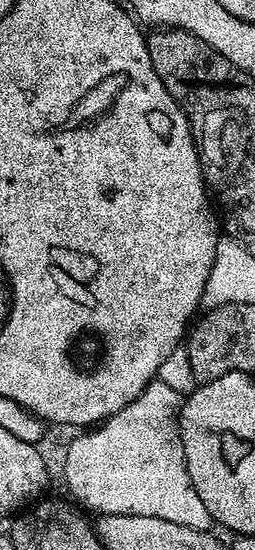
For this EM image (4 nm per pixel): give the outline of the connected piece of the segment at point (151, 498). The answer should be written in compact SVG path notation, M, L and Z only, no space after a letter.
M157 378L146 387L140 395L124 410L112 414L101 424L91 427L89 430L82 430L78 437L66 448L66 461L62 464L62 476L66 479L66 488L83 504L83 509L91 508L94 514L111 516L112 514L132 514L133 516L143 516L144 518L164 518L164 522L176 522L176 526L188 526L192 530L209 532L215 527L212 514L204 510L204 502L200 499L200 494L196 494L196 486L192 486L192 478L188 478L188 462L184 458L184 442L180 438L180 422L178 416L182 412L183 393L172 390L172 386L166 386Z

